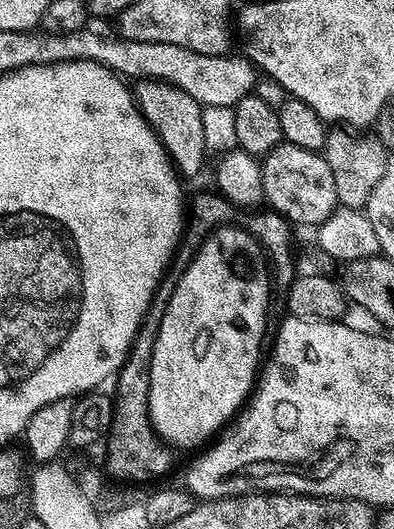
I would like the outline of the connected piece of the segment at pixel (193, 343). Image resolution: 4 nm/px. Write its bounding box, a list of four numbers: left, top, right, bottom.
[149,226,271,450]

